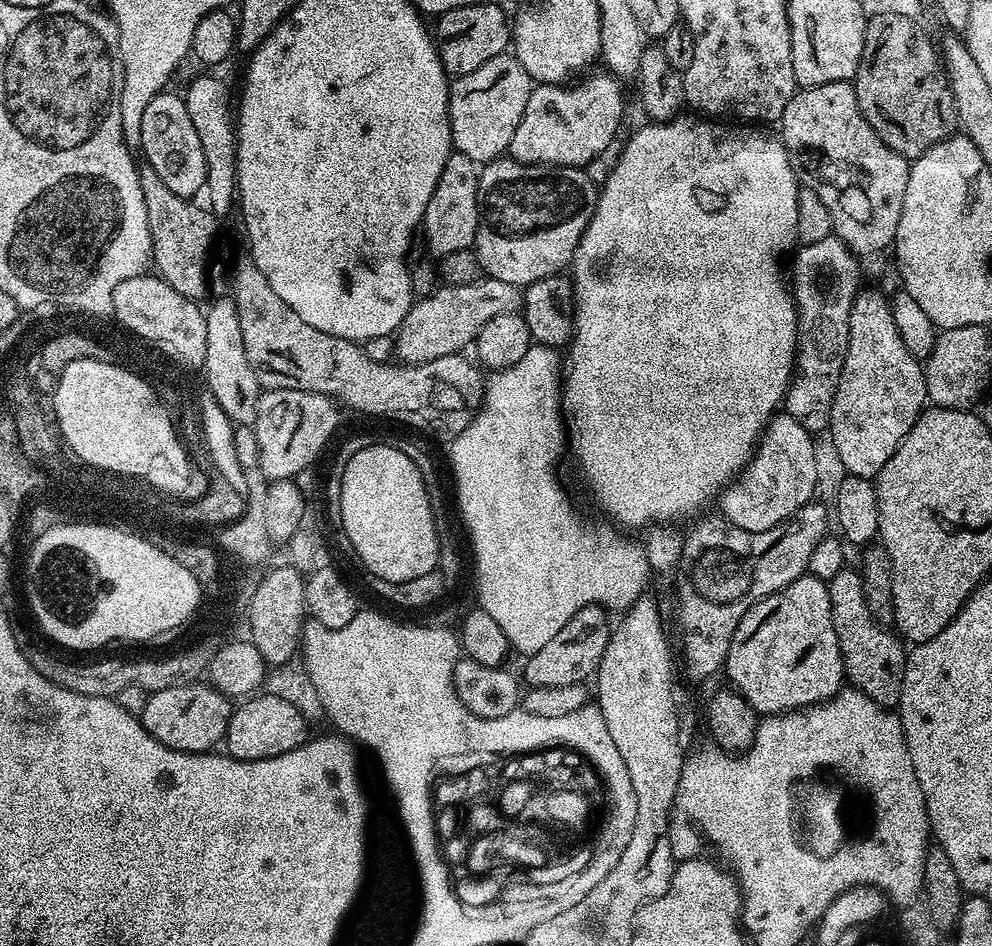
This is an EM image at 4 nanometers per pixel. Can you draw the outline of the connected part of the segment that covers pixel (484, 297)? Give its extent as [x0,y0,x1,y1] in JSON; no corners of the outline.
[394,278,524,364]

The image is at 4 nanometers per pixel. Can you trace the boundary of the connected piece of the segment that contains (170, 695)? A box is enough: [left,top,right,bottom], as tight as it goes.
[142,682,234,752]

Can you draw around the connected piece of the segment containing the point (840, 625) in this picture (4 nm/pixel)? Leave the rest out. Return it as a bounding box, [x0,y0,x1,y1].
[827,566,905,709]

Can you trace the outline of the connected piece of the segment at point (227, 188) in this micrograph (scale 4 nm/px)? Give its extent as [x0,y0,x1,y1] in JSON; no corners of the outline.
[182,76,238,218]

